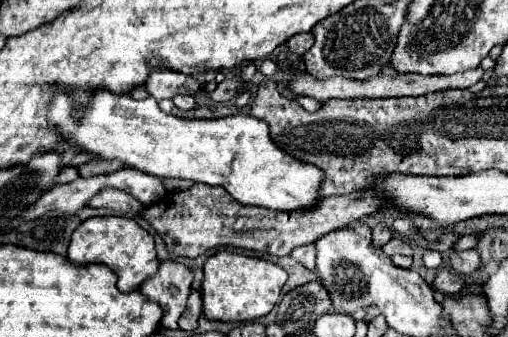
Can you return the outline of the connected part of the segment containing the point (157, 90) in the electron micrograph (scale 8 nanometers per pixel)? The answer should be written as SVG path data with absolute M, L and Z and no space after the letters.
M151 69L145 81L145 89L155 101L161 101L173 99L179 93L195 95L201 89L201 85L195 77L183 75L173 69Z

